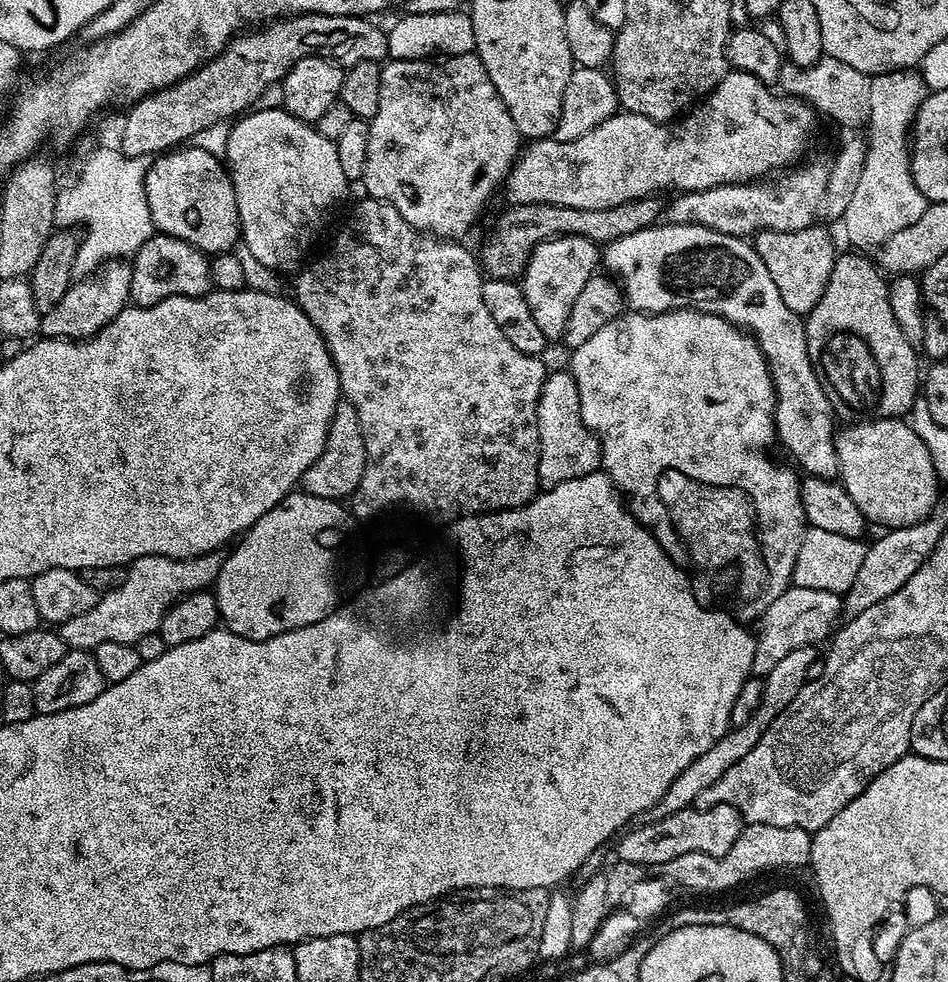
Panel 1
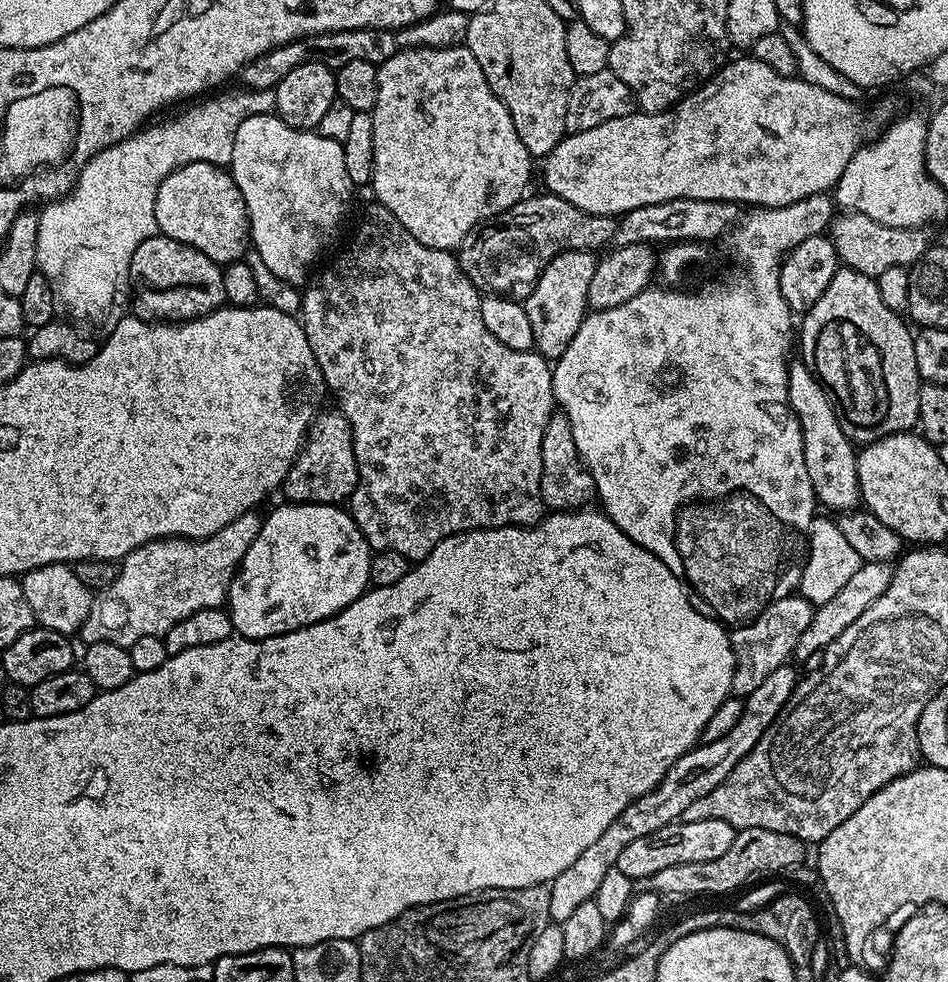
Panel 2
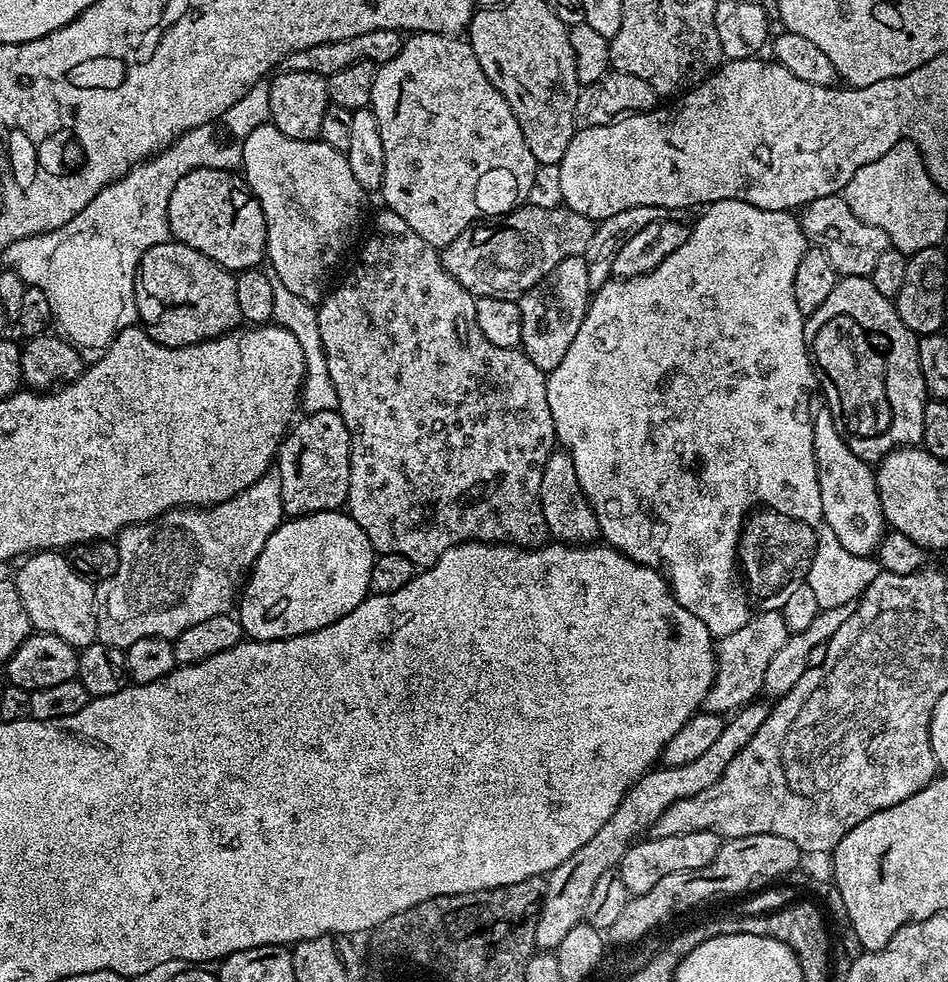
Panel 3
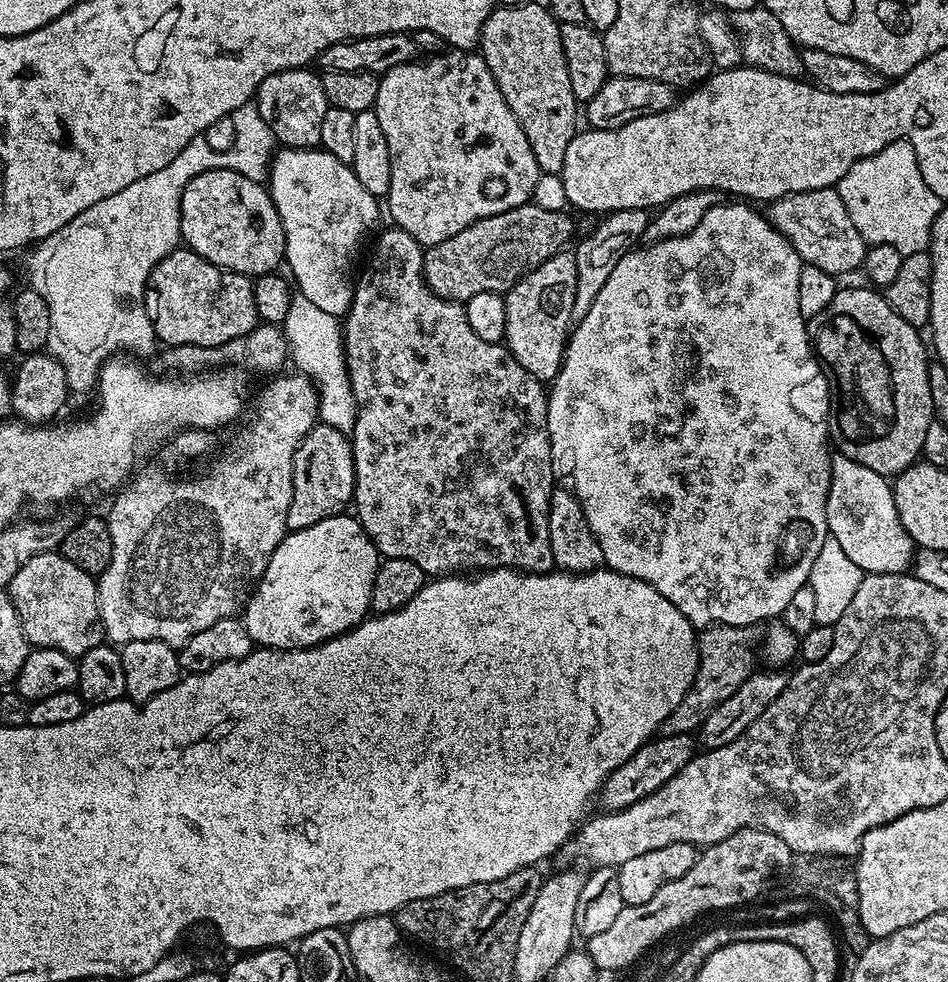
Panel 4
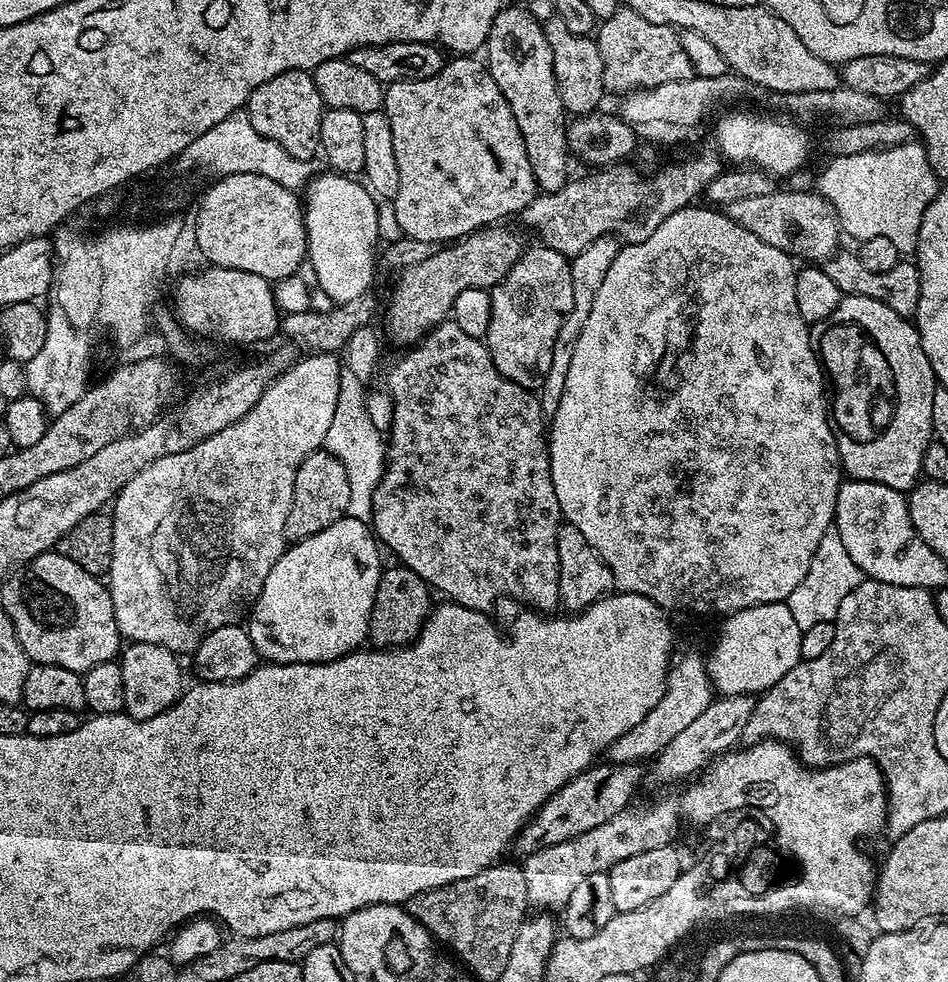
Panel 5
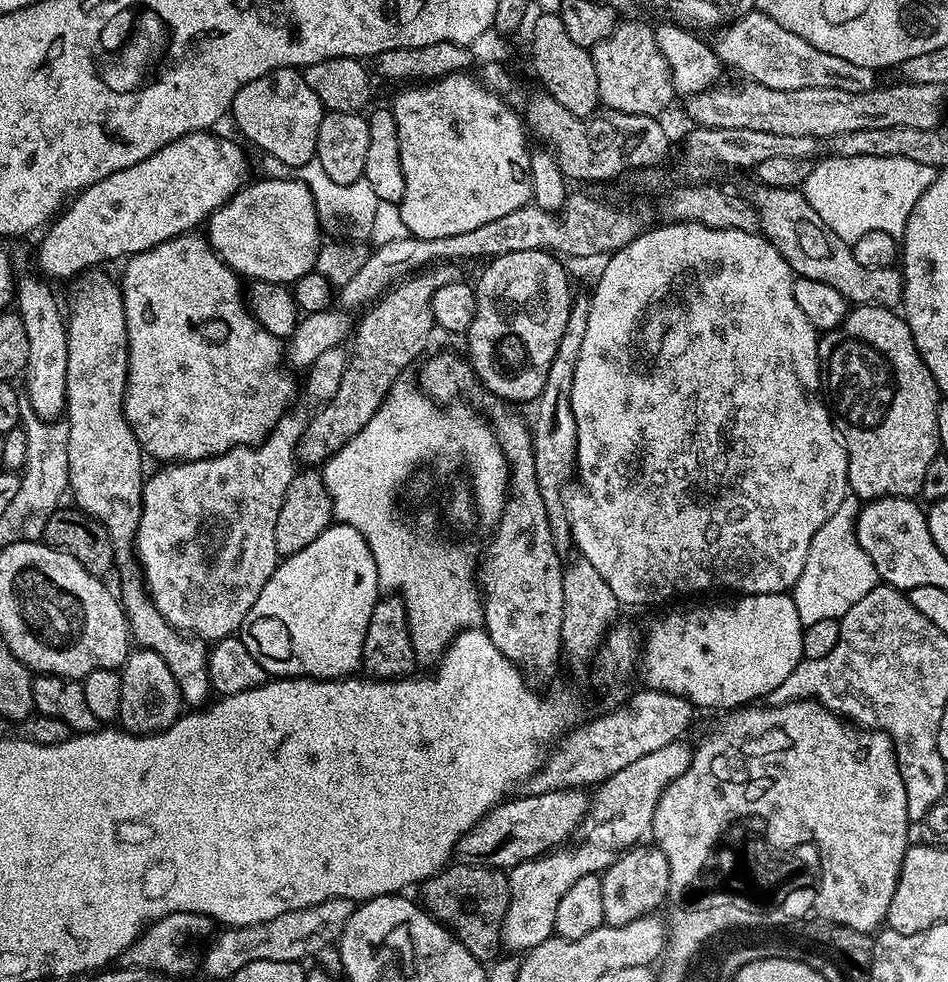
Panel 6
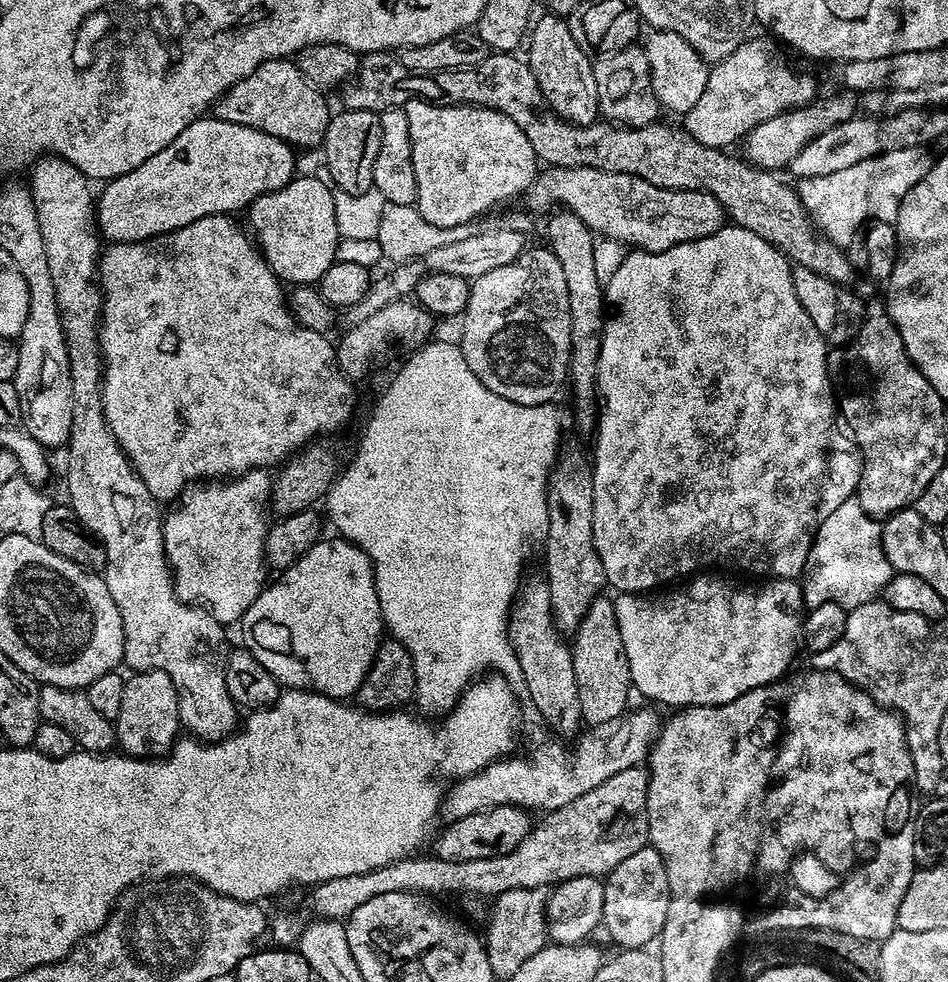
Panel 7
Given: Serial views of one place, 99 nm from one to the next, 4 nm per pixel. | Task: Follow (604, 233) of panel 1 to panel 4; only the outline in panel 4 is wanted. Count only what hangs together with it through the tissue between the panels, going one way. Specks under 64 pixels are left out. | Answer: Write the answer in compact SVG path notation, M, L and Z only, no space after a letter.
M529 202L506 210L502 214L482 218L466 226L466 230L458 230L454 238L446 238L446 242L438 242L425 247L424 281L428 283L428 289L442 298L457 302L469 300L474 298L474 294L483 292L503 294L515 286L527 272L533 272L539 264L546 262L554 254L565 251L573 243L571 218L564 212L555 212L552 208L543 208L542 205L536 203Z

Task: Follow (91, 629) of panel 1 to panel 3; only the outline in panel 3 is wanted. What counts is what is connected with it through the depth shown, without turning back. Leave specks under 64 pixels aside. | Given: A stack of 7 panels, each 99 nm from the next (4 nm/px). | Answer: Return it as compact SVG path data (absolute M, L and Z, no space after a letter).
M269 474L258 478L254 486L242 490L234 498L230 498L221 504L214 504L207 508L172 508L164 512L157 520L147 520L145 524L135 524L129 528L123 528L120 535L115 537L114 543L118 550L118 570L108 580L101 580L98 584L96 594L96 639L101 644L113 644L115 648L126 649L138 639L147 636L157 636L168 641L175 640L182 630L190 630L197 622L206 622L206 618L215 616L226 616L233 611L238 597L248 579L248 573L253 564L256 563L258 554L262 554L262 546L266 546L266 538L274 534L274 530L285 519L284 507L282 506L282 486L279 475Z

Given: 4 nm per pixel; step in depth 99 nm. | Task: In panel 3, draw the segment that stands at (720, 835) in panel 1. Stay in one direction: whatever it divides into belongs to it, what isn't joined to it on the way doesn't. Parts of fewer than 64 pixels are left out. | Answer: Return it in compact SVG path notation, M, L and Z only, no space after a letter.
M694 830L694 834L673 834L670 838L649 835L632 843L621 858L618 871L629 897L641 896L670 874L682 874L710 866L710 862L718 858L721 843L720 835L712 830Z

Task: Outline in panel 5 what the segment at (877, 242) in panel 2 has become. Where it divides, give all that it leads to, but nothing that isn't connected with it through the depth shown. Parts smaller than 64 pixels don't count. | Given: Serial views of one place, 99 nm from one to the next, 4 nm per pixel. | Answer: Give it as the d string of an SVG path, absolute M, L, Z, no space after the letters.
M777 190L754 198L742 198L739 202L730 202L726 205L726 214L731 220L738 222L738 226L750 230L750 234L762 238L762 242L770 242L770 246L793 257L801 256L804 262L827 262L841 247L840 219L836 217L832 203L816 190L812 192Z

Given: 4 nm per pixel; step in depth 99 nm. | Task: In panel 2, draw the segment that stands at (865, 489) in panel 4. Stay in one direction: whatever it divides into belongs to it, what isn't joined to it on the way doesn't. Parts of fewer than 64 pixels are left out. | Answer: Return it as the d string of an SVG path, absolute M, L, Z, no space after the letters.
M800 358L793 359L788 366L788 401L790 402L792 409L795 410L796 417L800 419L800 429L802 430L802 450L806 454L806 470L810 474L810 486L814 490L817 501L819 501L823 507L825 504L826 507L833 508L833 513L836 514L855 509L857 505L861 503L860 487L858 486L858 468L856 466L857 449L854 447L852 441L848 439L847 434L838 426L838 414L834 414L834 406L830 402L826 390L820 384L819 380L816 379L815 371L805 366L803 359Z

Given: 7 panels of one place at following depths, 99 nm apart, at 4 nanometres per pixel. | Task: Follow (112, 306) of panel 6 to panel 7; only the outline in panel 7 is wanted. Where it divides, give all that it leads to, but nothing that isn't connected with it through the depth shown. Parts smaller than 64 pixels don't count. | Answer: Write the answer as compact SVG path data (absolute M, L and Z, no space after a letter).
M44 154L31 165L32 205L38 214L38 231L46 246L46 262L50 266L50 278L54 278L54 290L58 310L64 325L64 337L68 340L70 378L74 390L74 422L70 422L70 438L66 445L68 452L68 497L67 503L78 514L84 527L100 541L106 550L106 566L103 578L110 598L122 614L124 627L124 664L133 673L164 671L173 680L177 690L180 723L189 728L191 735L205 742L219 742L232 735L238 728L238 705L226 690L226 662L230 643L224 637L225 625L213 618L203 606L185 602L176 594L172 582L172 569L164 557L164 526L161 505L152 497L142 478L132 469L127 454L118 446L114 434L104 417L100 397L102 361L100 359L100 318L104 306L104 293L100 291L98 279L98 257L102 251L102 240L98 235L98 221L94 215L93 185L87 176L66 162L61 156Z

